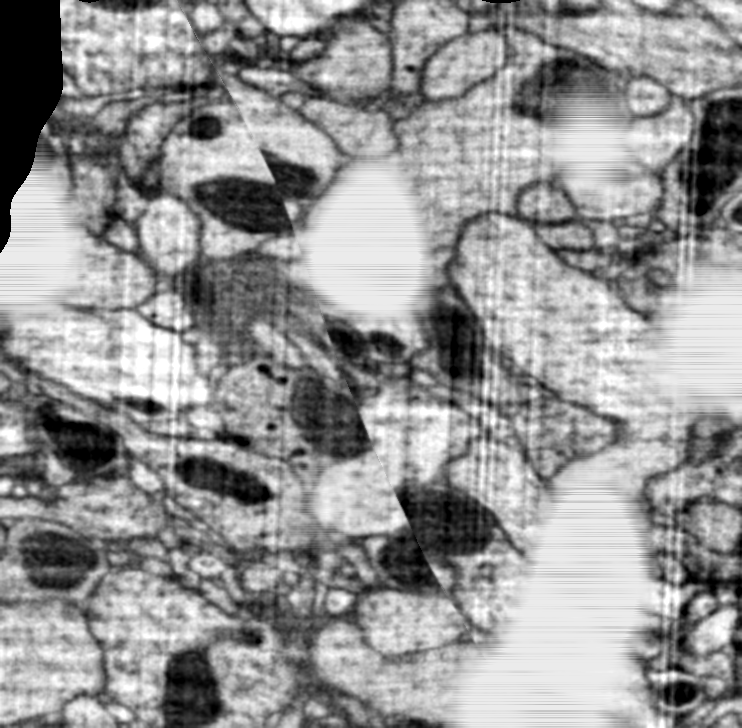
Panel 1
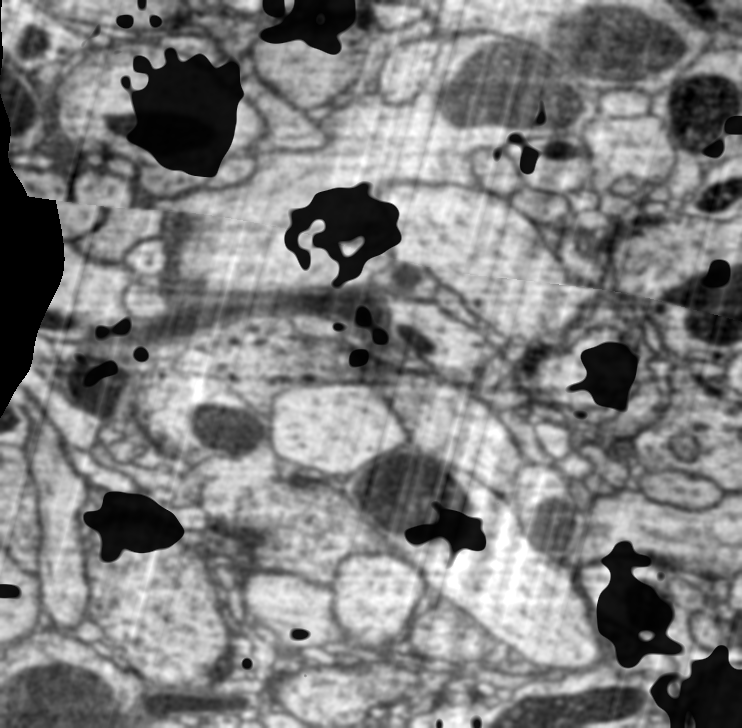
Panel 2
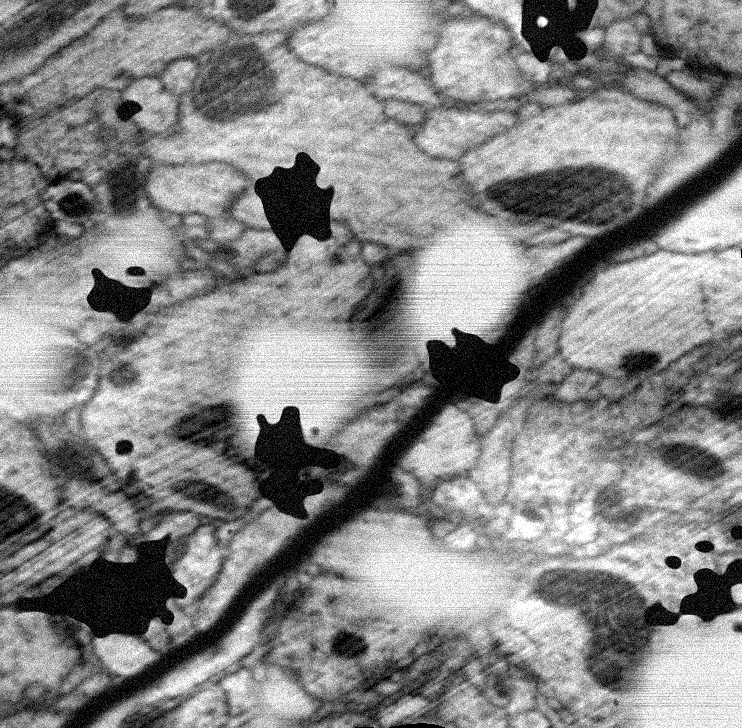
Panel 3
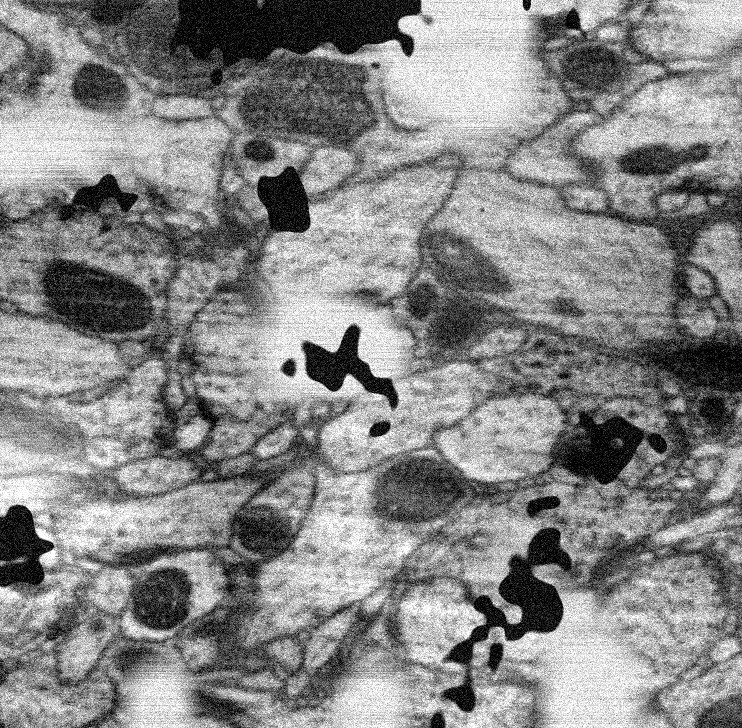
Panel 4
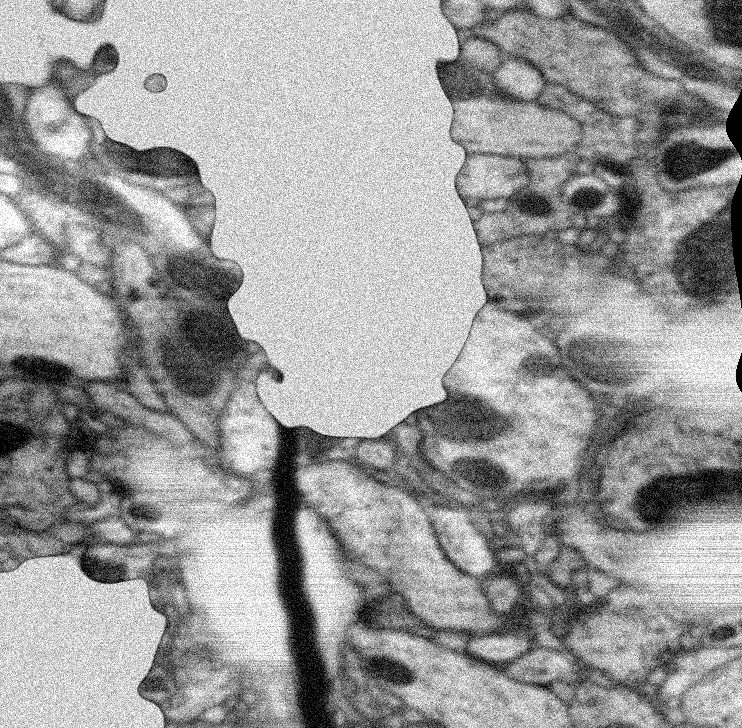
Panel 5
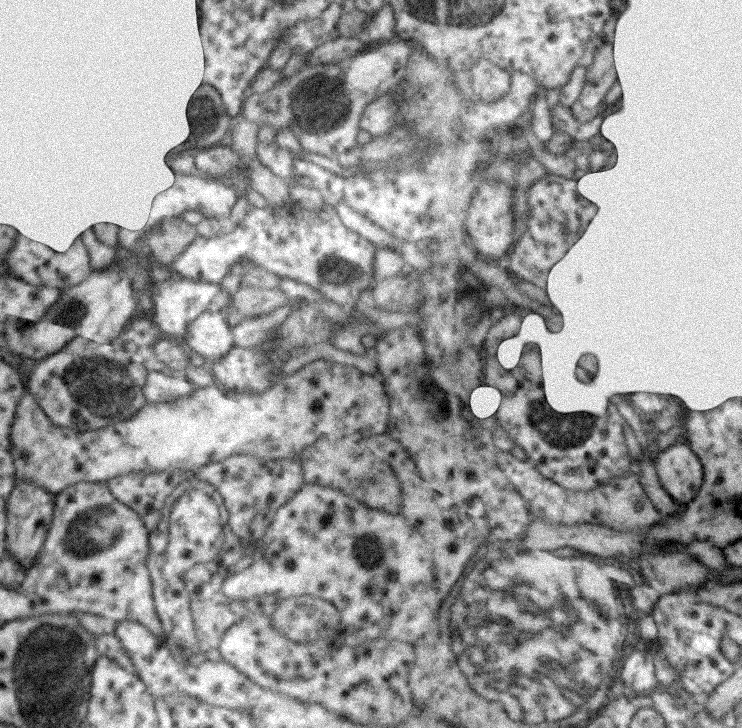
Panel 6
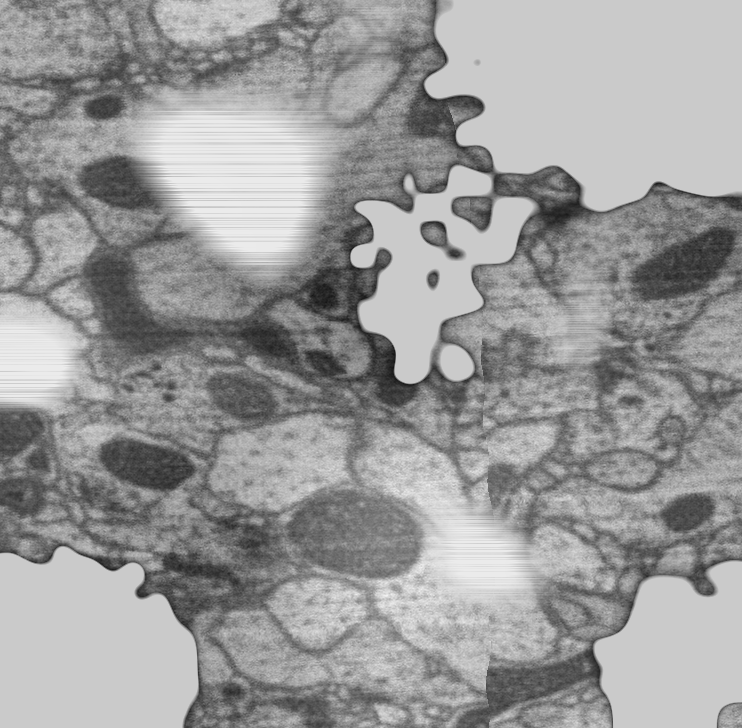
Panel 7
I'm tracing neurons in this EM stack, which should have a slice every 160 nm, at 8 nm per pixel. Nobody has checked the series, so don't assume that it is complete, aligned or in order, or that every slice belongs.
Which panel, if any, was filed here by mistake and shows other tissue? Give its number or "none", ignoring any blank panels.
6

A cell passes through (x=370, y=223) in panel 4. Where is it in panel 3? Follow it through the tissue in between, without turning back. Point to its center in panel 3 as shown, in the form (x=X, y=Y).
(x=159, y=422)

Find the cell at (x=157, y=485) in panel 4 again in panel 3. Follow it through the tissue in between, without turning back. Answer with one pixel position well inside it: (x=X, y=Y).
(x=76, y=537)

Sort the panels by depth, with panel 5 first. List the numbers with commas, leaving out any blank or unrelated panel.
5, 3, 1, 7, 2, 4

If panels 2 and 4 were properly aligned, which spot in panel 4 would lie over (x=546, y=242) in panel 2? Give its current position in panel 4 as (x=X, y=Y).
(x=250, y=246)

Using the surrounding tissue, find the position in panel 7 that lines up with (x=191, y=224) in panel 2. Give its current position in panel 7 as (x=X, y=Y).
(x=104, y=267)

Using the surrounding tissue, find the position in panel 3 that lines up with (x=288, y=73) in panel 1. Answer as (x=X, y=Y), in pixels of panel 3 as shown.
(x=546, y=84)

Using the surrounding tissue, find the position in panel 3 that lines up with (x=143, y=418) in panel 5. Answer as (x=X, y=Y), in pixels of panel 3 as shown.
(x=519, y=423)

